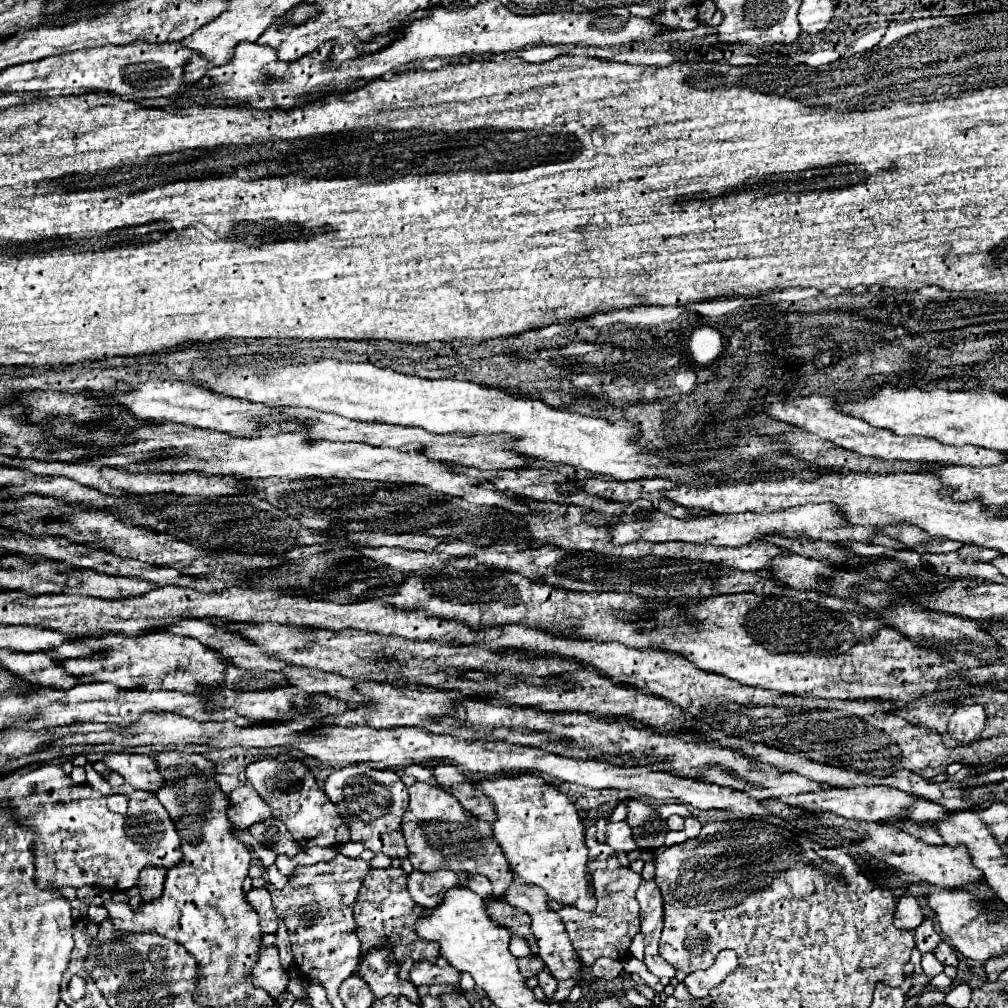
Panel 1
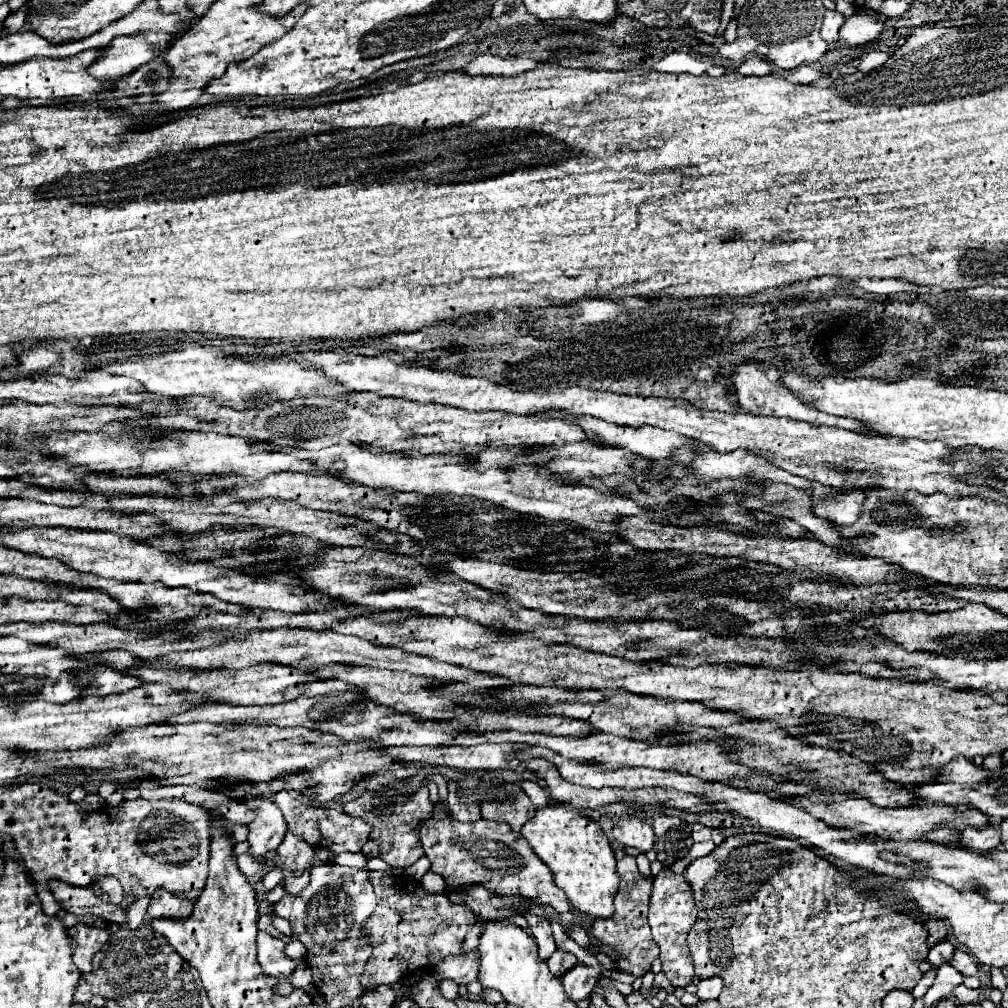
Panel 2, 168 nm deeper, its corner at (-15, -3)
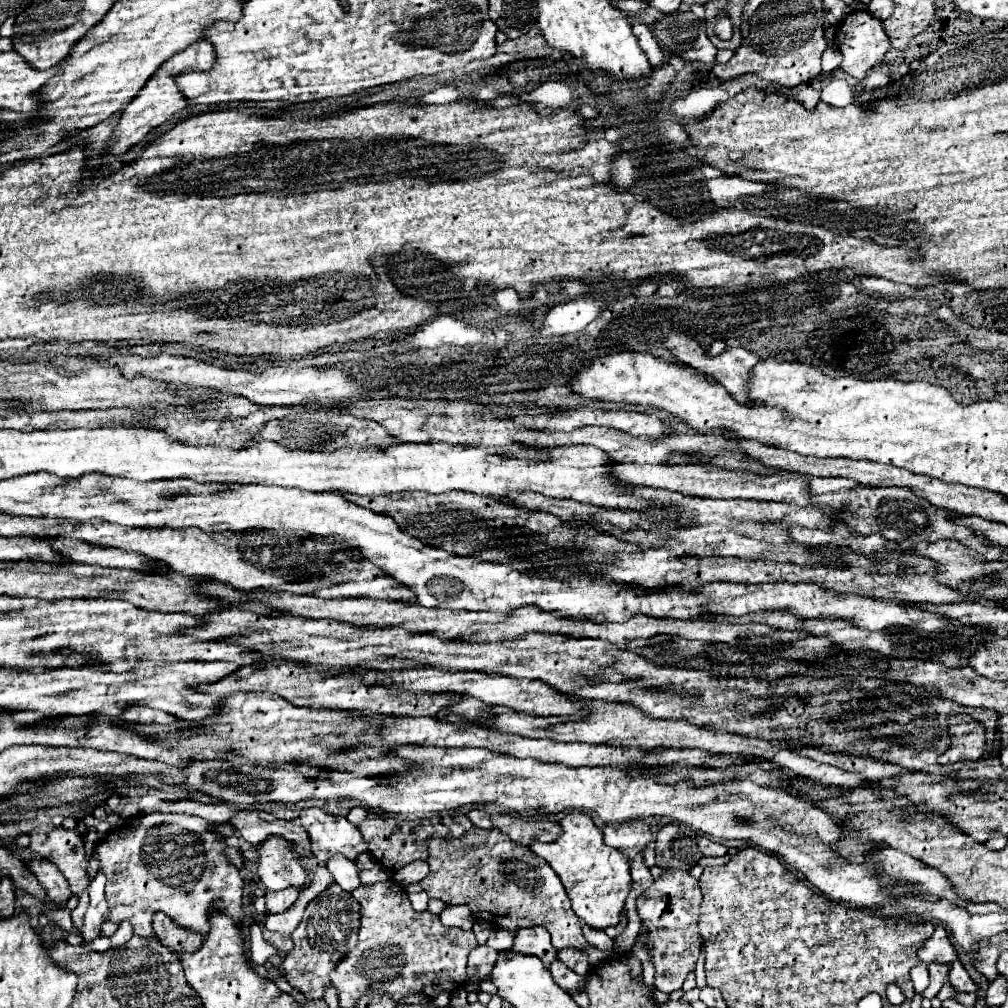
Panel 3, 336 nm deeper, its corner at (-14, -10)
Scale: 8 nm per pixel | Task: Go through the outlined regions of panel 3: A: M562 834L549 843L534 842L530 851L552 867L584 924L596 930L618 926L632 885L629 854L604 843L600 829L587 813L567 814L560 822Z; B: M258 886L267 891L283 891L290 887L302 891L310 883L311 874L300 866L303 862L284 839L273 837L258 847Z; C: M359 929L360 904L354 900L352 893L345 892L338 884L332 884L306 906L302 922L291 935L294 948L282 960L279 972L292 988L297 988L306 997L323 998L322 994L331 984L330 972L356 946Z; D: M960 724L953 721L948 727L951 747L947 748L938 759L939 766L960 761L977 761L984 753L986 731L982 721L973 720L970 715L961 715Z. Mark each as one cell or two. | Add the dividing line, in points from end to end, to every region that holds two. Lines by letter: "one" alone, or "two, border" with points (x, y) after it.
A: one
B: one
C: one
D: one

